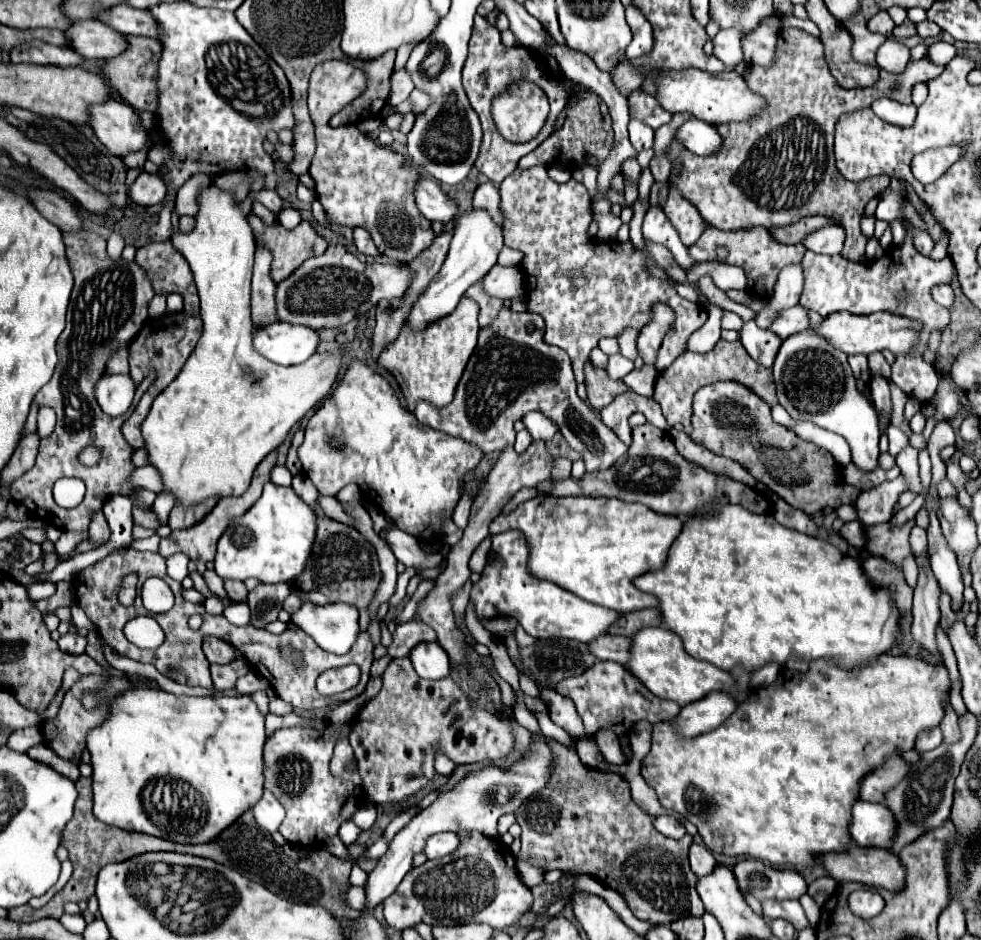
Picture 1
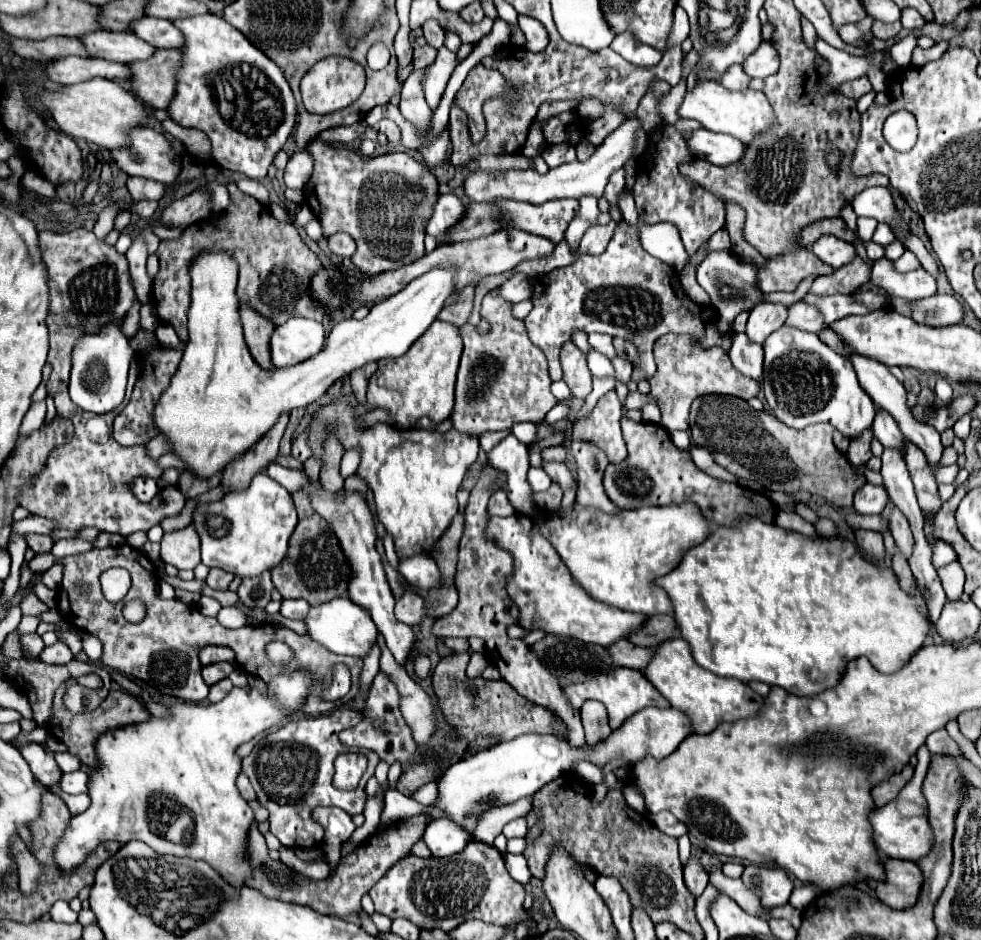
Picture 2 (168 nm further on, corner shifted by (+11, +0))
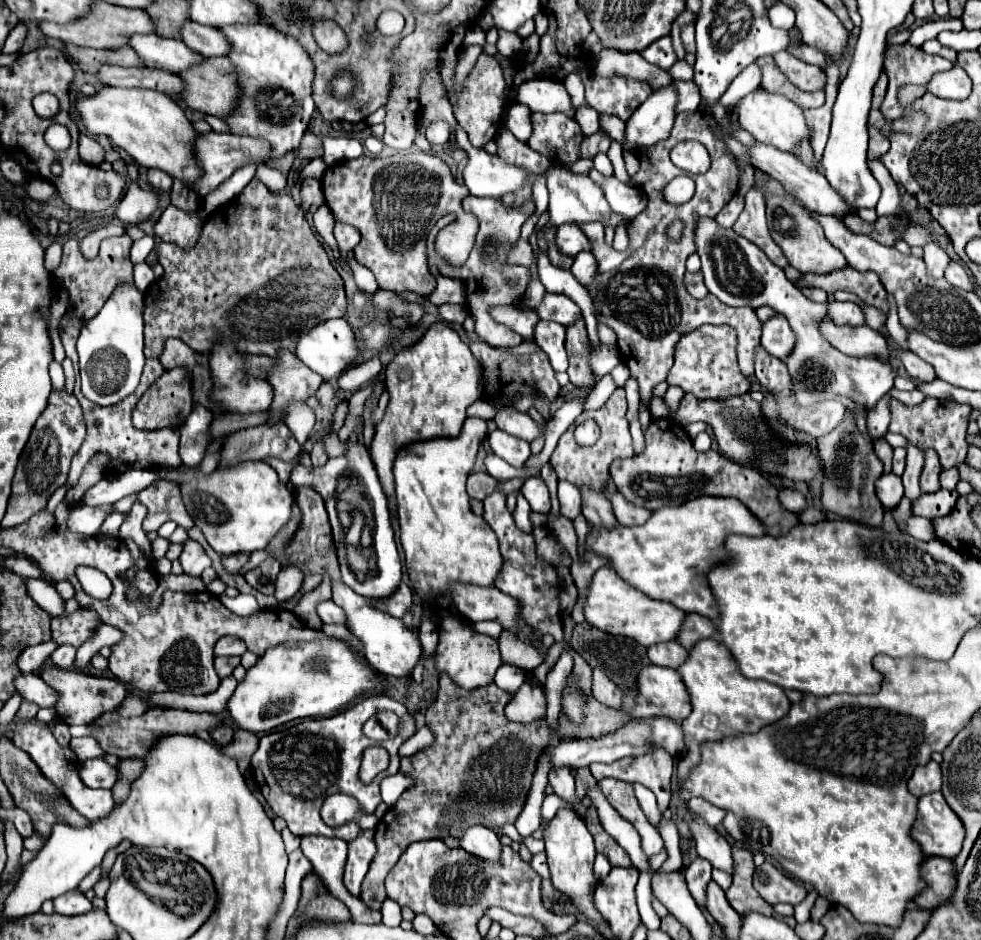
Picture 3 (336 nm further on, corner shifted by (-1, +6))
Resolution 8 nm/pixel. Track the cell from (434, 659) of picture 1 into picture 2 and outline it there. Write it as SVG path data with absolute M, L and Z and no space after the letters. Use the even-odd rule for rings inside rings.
M270 463L268 469L266 469L266 475L270 479L274 479L276 483L280 483L284 489L288 489L290 493L298 491L298 489L304 489L308 495L310 495L310 501L312 501L312 507L328 521L332 523L334 527L334 533L338 535L340 539L340 545L342 545L342 551L346 553L348 561L350 561L350 567L352 567L352 577L350 577L350 599L360 605L360 607L366 607L370 611L370 617L372 621L376 623L378 631L384 635L386 639L386 645L388 649L392 651L394 659L398 661L398 665L406 665L410 653L414 651L414 643L416 643L416 635L412 631L412 627L396 621L394 617L394 597L392 597L392 591L388 587L388 581L386 581L386 575L384 575L384 567L382 567L382 561L380 561L380 555L374 547L376 543L376 529L374 529L374 519L372 519L372 513L366 505L366 501L358 495L358 493L342 493L338 497L330 497L324 489L316 491L306 473L304 471L292 471L292 469L286 469L278 463Z

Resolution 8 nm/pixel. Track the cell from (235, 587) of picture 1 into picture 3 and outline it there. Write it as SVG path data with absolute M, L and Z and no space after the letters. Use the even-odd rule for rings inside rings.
M242 553L242 555L228 555L228 557L222 559L222 565L226 567L226 571L230 571L230 573L238 573L238 571L246 565L248 557L250 557L250 555L246 555L246 553Z

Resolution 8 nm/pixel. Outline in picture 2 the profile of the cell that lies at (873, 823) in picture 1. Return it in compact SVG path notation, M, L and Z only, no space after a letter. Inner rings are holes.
M918 795L914 797L914 801L910 801L910 805L904 805L904 803L906 801L900 797L884 807L872 809L872 813L868 813L868 821L872 825L872 833L874 833L872 837L878 853L894 859L916 861L924 857L932 847L932 831L926 821L926 801Z

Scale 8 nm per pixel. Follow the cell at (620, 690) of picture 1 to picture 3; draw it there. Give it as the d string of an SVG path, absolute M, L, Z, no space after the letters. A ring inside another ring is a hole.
M648 665L638 677L638 699L630 717L666 717L682 723L690 715L690 697L676 669Z

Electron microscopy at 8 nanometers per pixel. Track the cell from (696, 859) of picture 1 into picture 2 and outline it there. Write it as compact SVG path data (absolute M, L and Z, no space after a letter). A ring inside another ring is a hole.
M690 857L688 861L686 861L686 865L684 865L684 883L686 883L686 887L692 891L692 895L694 897L698 897L698 895L702 895L702 891L706 889L706 885L708 885L708 871L702 867L702 863L698 861L698 859L694 859L694 857Z

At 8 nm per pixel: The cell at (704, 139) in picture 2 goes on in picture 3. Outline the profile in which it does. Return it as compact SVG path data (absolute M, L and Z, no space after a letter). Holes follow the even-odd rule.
M756 143L754 147L748 149L750 153L750 161L756 169L772 175L774 179L778 179L792 195L800 197L808 209L816 211L816 213L822 213L822 215L836 215L836 217L846 217L850 215L850 207L846 205L846 201L830 187L830 183L826 181L826 177L806 165L802 165L792 153L782 153L778 151L776 147L768 147L764 143Z

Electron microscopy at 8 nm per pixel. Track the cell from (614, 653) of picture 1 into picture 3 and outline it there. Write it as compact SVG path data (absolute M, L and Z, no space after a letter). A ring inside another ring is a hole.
M670 641L670 643L658 643L648 647L648 657L654 665L660 667L670 667L670 669L678 669L684 661L686 661L688 651L678 643L678 641Z

